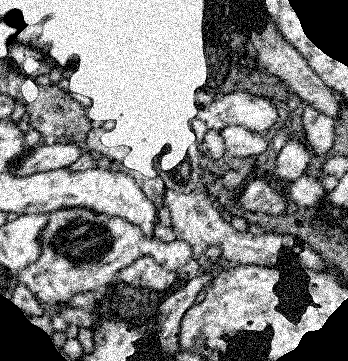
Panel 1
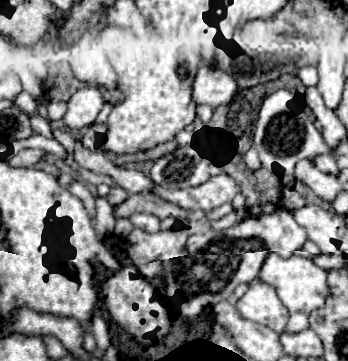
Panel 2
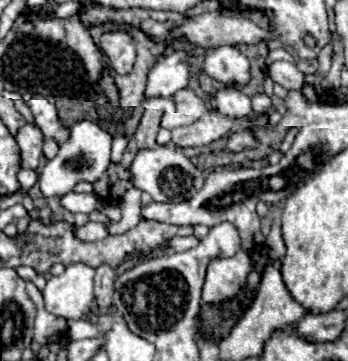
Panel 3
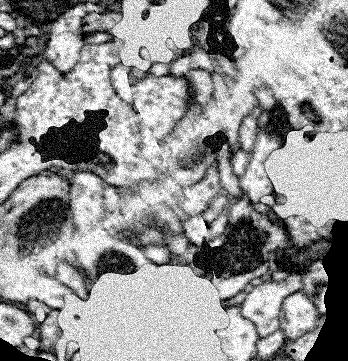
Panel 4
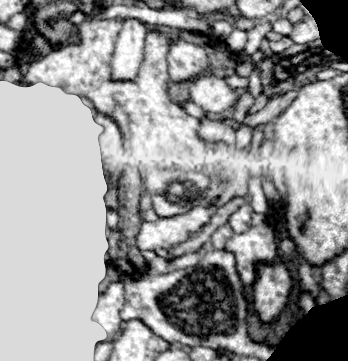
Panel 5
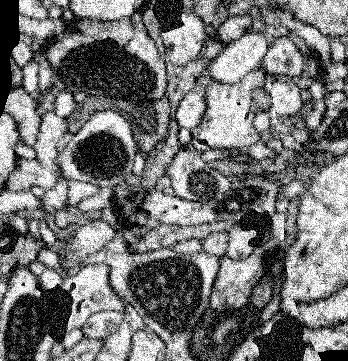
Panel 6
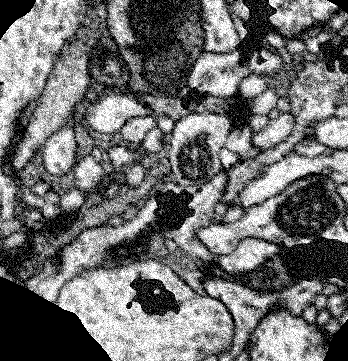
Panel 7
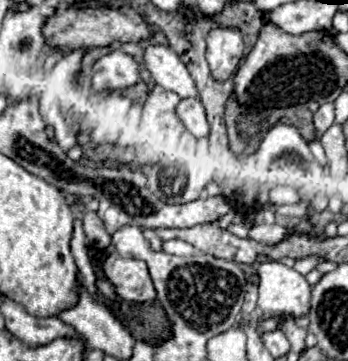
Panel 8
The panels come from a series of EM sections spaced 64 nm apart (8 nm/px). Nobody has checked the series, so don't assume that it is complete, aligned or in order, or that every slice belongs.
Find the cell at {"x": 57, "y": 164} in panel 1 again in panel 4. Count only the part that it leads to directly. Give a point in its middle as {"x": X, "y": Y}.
{"x": 232, "y": 341}

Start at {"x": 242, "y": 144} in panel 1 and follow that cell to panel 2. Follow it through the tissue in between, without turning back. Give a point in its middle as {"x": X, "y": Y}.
{"x": 211, "y": 87}

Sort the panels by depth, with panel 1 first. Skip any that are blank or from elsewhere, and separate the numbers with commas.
1, 7, 3, 8, 6, 5, 2, 4

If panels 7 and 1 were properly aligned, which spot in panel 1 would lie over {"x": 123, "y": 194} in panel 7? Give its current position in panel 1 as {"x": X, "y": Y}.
{"x": 250, "y": 207}

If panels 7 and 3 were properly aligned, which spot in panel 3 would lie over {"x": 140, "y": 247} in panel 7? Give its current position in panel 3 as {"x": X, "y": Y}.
{"x": 284, "y": 185}

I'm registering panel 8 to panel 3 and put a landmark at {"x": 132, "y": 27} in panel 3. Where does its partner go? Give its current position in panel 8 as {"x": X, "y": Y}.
{"x": 211, "y": 33}

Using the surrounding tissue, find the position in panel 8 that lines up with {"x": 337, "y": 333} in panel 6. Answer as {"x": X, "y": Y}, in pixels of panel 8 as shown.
{"x": 19, "y": 351}

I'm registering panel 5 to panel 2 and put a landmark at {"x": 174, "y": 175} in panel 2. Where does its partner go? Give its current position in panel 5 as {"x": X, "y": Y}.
{"x": 192, "y": 197}

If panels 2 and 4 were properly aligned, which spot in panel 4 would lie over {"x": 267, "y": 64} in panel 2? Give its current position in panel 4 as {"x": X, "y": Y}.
{"x": 49, "y": 234}

